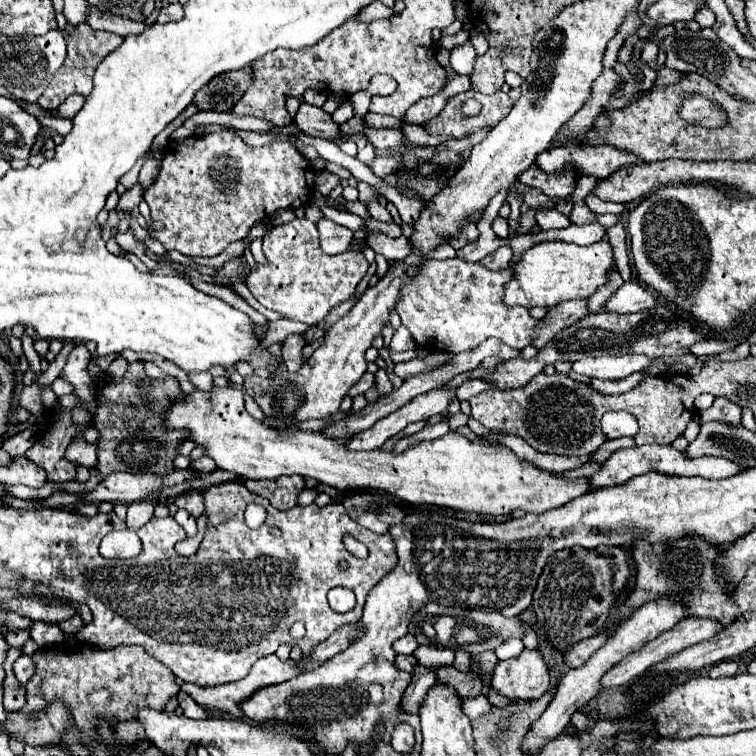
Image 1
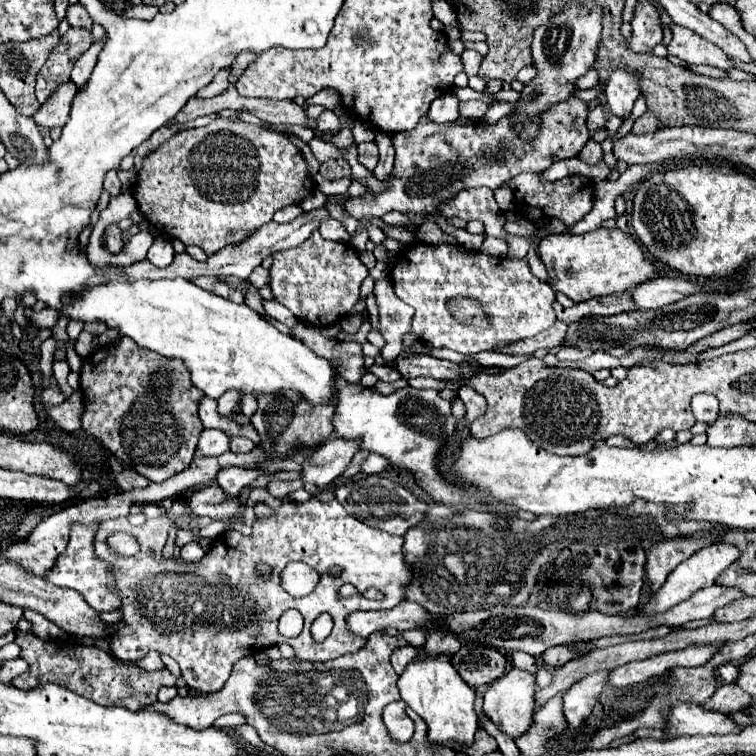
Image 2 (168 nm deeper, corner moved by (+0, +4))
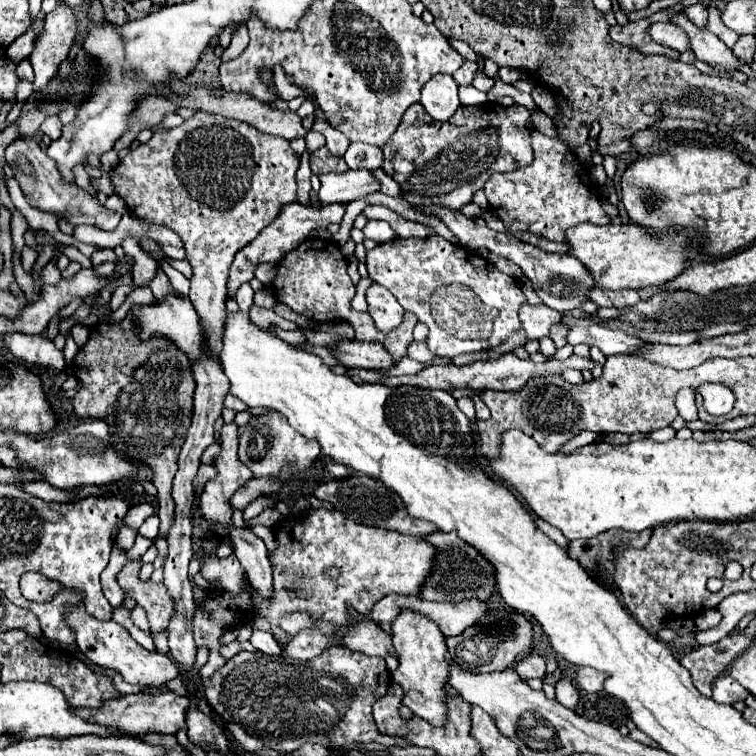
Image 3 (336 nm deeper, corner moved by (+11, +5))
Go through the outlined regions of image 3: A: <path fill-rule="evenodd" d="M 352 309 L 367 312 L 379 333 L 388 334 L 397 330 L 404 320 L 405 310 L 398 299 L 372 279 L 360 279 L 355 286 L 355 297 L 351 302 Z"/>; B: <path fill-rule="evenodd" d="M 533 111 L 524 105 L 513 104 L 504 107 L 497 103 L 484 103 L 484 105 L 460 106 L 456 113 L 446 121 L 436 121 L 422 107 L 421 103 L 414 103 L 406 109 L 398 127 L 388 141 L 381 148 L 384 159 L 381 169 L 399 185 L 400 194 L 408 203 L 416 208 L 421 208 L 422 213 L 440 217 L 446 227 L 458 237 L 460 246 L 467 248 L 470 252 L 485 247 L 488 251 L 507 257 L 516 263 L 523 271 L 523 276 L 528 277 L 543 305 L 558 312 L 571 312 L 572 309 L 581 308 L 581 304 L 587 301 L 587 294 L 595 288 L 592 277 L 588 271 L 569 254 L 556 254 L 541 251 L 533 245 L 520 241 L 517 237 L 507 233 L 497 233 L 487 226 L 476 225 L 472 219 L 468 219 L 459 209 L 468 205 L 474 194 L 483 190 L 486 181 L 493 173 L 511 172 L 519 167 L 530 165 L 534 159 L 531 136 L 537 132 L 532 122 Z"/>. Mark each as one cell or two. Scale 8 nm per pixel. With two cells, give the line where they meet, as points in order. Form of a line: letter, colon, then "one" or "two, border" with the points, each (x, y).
A: two, border (372, 282), (365, 291), (367, 311)
B: two, border (421, 208), (432, 206), (458, 210)

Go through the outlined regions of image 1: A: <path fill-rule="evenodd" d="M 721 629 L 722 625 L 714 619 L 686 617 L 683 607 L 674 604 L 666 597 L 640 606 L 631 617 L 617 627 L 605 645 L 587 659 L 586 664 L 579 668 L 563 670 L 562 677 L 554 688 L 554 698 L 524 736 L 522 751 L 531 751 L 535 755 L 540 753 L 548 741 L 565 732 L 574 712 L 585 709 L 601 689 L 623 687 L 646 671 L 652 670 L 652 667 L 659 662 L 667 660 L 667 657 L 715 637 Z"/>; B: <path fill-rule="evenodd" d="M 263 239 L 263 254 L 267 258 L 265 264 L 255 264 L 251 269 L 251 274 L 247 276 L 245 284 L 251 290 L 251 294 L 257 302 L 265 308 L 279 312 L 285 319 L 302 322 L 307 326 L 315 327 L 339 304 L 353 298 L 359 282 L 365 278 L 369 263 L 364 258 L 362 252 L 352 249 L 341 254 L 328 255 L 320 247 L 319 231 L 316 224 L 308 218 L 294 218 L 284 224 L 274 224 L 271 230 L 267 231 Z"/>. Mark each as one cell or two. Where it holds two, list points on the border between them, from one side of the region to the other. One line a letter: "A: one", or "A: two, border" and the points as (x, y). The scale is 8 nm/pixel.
A: two, border (685, 617), (615, 663), (602, 676), (599, 683), (602, 688)
B: one

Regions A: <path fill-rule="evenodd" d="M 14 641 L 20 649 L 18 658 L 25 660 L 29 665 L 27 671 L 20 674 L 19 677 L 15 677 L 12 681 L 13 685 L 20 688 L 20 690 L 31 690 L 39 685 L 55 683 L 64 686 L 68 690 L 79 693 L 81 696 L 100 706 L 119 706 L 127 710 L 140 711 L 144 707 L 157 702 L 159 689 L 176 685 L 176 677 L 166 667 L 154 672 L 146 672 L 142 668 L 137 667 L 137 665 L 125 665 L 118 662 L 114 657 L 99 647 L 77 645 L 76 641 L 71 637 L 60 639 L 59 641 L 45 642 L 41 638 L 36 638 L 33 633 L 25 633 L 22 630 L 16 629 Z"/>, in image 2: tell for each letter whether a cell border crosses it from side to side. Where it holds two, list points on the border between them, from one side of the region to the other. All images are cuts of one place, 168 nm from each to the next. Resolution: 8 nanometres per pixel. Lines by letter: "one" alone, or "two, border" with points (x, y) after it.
A: one

